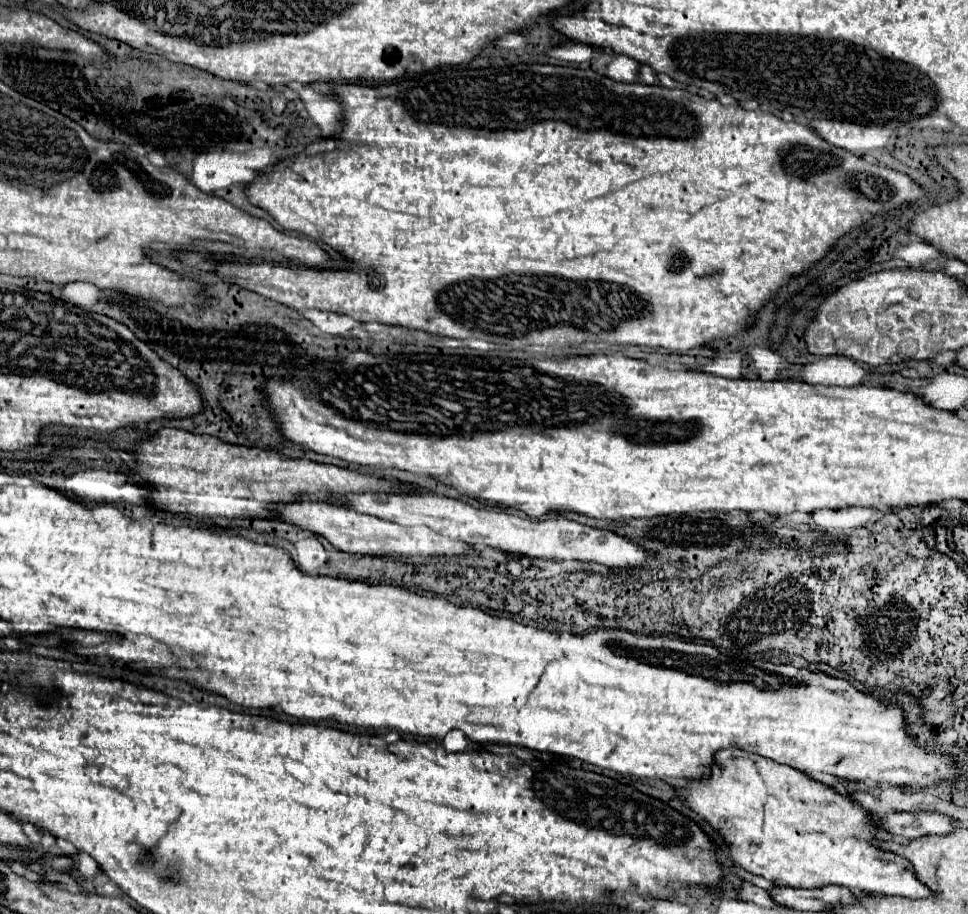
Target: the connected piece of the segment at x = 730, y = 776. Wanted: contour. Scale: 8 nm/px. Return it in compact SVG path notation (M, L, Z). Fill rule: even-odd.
M721 750L713 778L709 778L709 782L691 782L687 788L679 788L679 798L723 836L723 840L731 846L731 858L735 864L775 882L777 886L845 886L853 892L903 898L929 898L933 894L933 890L917 878L913 864L905 856L881 850L879 842L885 842L889 832L873 824L875 818L867 808L851 800L847 794L813 780L797 768L745 754L745 750Z

